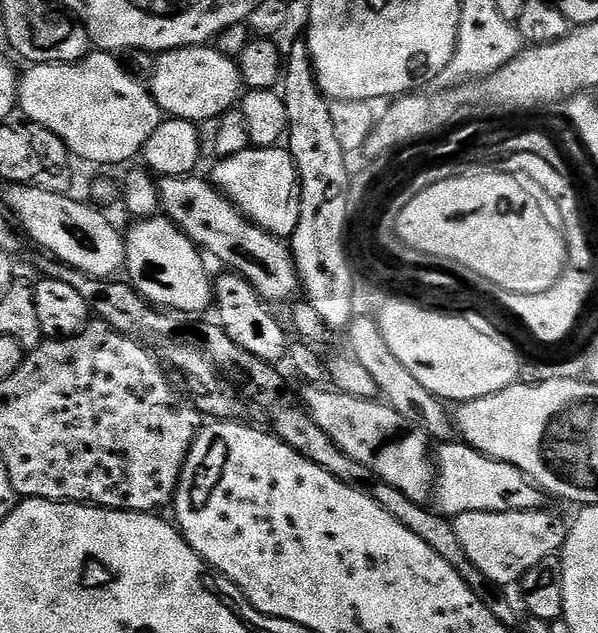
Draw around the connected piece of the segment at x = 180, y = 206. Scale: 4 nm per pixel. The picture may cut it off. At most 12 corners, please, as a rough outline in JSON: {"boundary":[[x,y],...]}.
{"boundary":[[207,179],[159,181],[163,215],[266,302],[291,301],[289,245]]}

